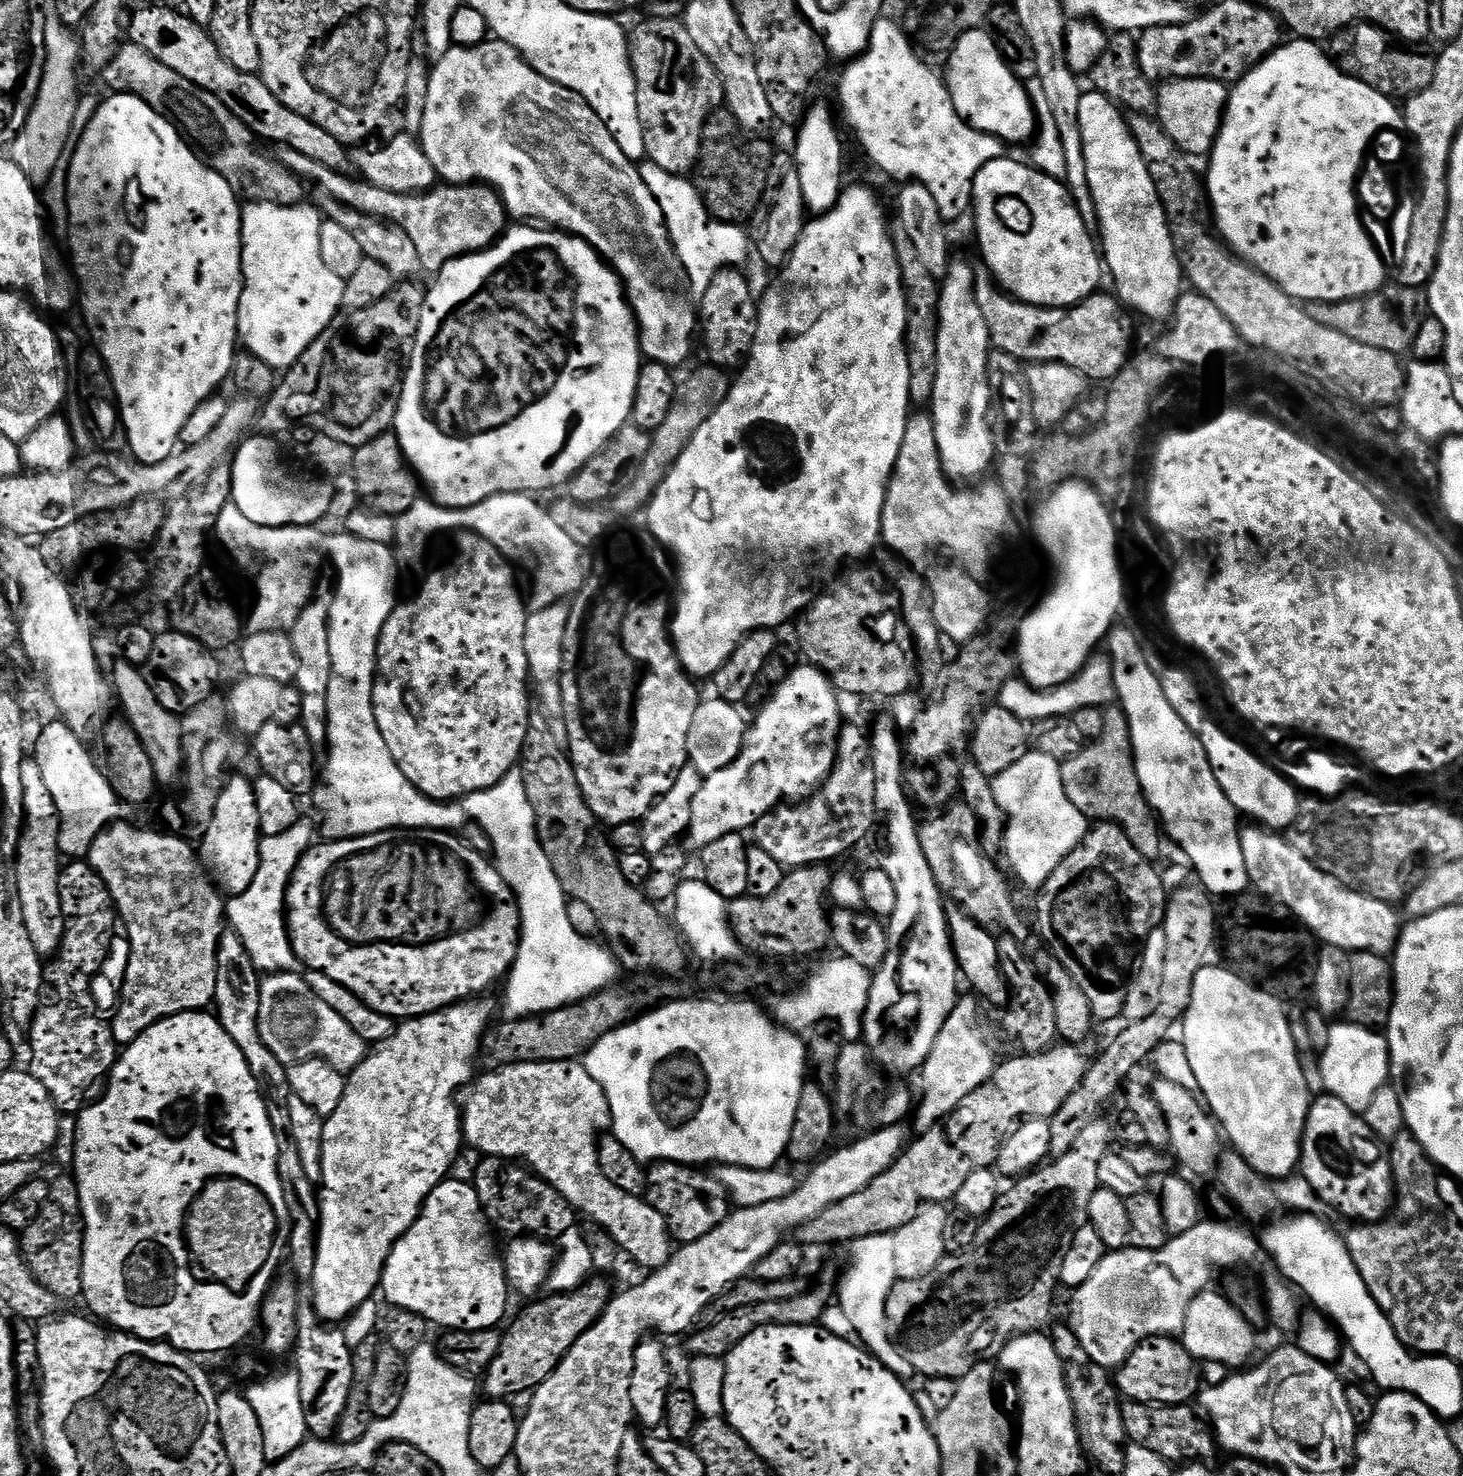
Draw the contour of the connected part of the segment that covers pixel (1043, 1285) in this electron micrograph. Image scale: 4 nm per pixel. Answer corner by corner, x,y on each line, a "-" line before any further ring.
1104,1118
1092,1120
1090,1126
1086,1126
1086,1130
1082,1130
1082,1134
1078,1134
1078,1139
1074,1141
1074,1146
1069,1152
1057,1156
1051,1162
1045,1163
1043,1166
1019,1177
1013,1183
1016,1185
1009,1192
1007,1189
997,1199
992,1213
983,1217
980,1229
978,1230
978,1238
974,1238
974,1246
972,1248
967,1248
964,1252
945,1255
944,1260
938,1262
938,1266
934,1266
934,1270
930,1270
930,1274
926,1274
926,1278
910,1278
909,1280
896,1281
895,1286
890,1290
890,1298
886,1298
886,1322
884,1324
888,1327
888,1336
894,1342
898,1354
902,1354
902,1358
906,1358
906,1362
910,1362
913,1373
919,1374
921,1372
924,1378
936,1377
938,1379
952,1379
957,1381
960,1377
965,1376
975,1364
981,1363
987,1357
984,1355
991,1348
993,1350
999,1349
1001,1346
1007,1344
1013,1336
1022,1336
1025,1332
1041,1331
1045,1327
1043,1324
1048,1319
1053,1319
1054,1309
1052,1299
1056,1291
1058,1291
1060,1275
1062,1274
1062,1262
1066,1258
1066,1250
1070,1250
1070,1242
1074,1242
1074,1234
1078,1229
1088,1223
1090,1198
1100,1188
1098,1166
1102,1166
1102,1158
1109,1155
1110,1148
1108,1148
1108,1143
1113,1143
1113,1140
1114,1128
1111,1123
1107,1124

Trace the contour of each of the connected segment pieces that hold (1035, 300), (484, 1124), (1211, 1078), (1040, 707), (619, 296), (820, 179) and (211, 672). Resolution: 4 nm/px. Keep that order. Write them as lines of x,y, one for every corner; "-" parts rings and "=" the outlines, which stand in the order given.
1001,158
994,162
986,162
986,166
982,166
982,170
978,170
972,183
970,208
973,213
976,211
976,240
980,243
981,254
984,255
983,263
992,273
997,285
1009,296
1015,296
1023,304
1033,304
1039,308
1071,308
1074,304
1081,304
1087,296
1093,295
1099,289
1096,287
1100,284
1100,272
1102,276
1102,256
1098,251
1098,244
1093,233
1086,226
1086,222
1082,222
1082,214
1078,214
1076,203
1072,201
1071,194
1061,181
1048,177
1046,173
1033,167
1031,163
1019,164
1016,160
1008,159
=
574,1060
552,1063
526,1062
525,1064
511,1064
508,1068
499,1070
488,1070
483,1074
485,1076
481,1080
479,1077
471,1085
467,1093
469,1094
468,1101
463,1101
462,1104
462,1136
467,1147
469,1144
470,1147
477,1148
481,1157
501,1156
504,1160
519,1162
527,1166
541,1180
545,1180
554,1190
558,1190
558,1194
562,1194
562,1198
566,1198
566,1202
570,1202
581,1217
588,1216
584,1218
608,1231
610,1238
614,1238
614,1242
627,1259
629,1256
634,1263
648,1268
644,1270
661,1268
671,1258
674,1251
674,1241
668,1235
668,1224
662,1218
662,1214
658,1214
658,1210
654,1210
654,1206
650,1206
644,1196
631,1196
626,1194
626,1190
618,1190
618,1186
614,1186
614,1182
610,1182
606,1174
602,1174
602,1166
598,1166
598,1154
595,1150
544,1152
544,1140
536,1136
536,1092
541,1092
548,1099
548,1108
556,1112
557,1122
580,1140
593,1139
592,1141
595,1141
598,1134
607,1133
611,1129
610,1102
602,1086
598,1086
598,1082
590,1078
583,1063
=
1212,967
1198,970
1190,994
1190,1006
1182,1021
1182,1041
1190,1067
1198,1080
1199,1095
1222,1129
1227,1143
1229,1140
1232,1143
1229,1145
1246,1158
1258,1175
1272,1182
1285,1179
1300,1166
1300,1145
1304,1139
1310,1103
1285,1005
1275,996
1248,983
1235,971
1227,967
=
1093,654
1077,676
1071,676
1065,684
1059,684
1056,688
1032,688
1023,678
1007,680
1000,688
998,704
999,707
1010,710
1010,714
1014,714
1019,720
1035,722
1055,716
1072,717
1076,711
1082,710
1083,707
1103,709
1116,699
1113,668
1109,657
1104,654
=
515,226
509,227
504,235
491,244
489,248
483,248
480,252
472,252
469,256
459,256
457,260
449,260
447,266
440,269
436,280
427,289
424,298
424,309
422,310
422,322
418,326
418,334
414,342
414,350
412,357
408,363
408,371
404,374
404,384
400,388
400,401
398,402
398,410
396,411
396,422
394,431
400,440
400,445
404,451
404,457
413,472
422,481
423,487
430,491
431,499
437,504
446,506
447,508
465,508
466,506
474,506
478,502
486,502
486,498
494,498
498,494
506,494
507,492
522,492
525,494
540,494
536,492
544,492
547,488
556,488
559,484
567,485
572,477
576,475
577,470
586,462
590,462
590,458
594,458
594,454
598,454
598,450
602,450
602,446
606,446
606,442
610,442
610,438
621,426
629,423
632,407
634,406
634,394
638,386
638,374
640,373
640,365
642,363
642,353
640,350
640,333
636,326
636,316
632,312
631,306
628,304
628,297
624,291
623,284
616,274
615,268
611,268
599,254
591,248
589,244
582,238
572,235
570,232
563,230
549,230
544,226
=
815,104
805,111
804,118
798,125
800,133
796,136
794,155
807,211
819,214
829,212
840,197
840,175
844,172
844,144
840,141
840,132
836,129
836,120
832,117
831,110
824,104
=
175,630
161,631
154,642
154,652
142,671
154,698
166,706
166,710
183,714
209,700
217,691
216,683
220,680
220,664
216,661
217,653
211,648
202,646
194,638

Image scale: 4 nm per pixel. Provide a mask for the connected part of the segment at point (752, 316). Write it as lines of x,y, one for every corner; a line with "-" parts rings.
739,267
723,268
710,278
710,286
698,300
698,332
702,340
704,336
704,348
712,359
709,361
725,370
739,369
748,359
758,330
758,300
752,297
752,288
740,272

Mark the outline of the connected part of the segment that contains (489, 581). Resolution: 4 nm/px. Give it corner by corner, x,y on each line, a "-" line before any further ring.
461,530
455,533
453,540
456,541
452,544
452,557
425,578
420,593
413,600
408,600
405,604
404,601
397,603
396,609
386,618
376,647
376,681
372,687
374,718
378,722
378,730
382,730
382,738
386,738
386,746
390,746
390,754
394,754
394,762
398,762
398,770
406,774
406,778
421,794
441,802
456,802
470,794
486,790
500,781
506,773
513,771
517,767
520,751
524,748
530,723
530,677
526,658
526,622
529,609
526,607
525,597
524,600
520,597
520,588
516,585
517,573
509,560
493,544
486,542
486,538

